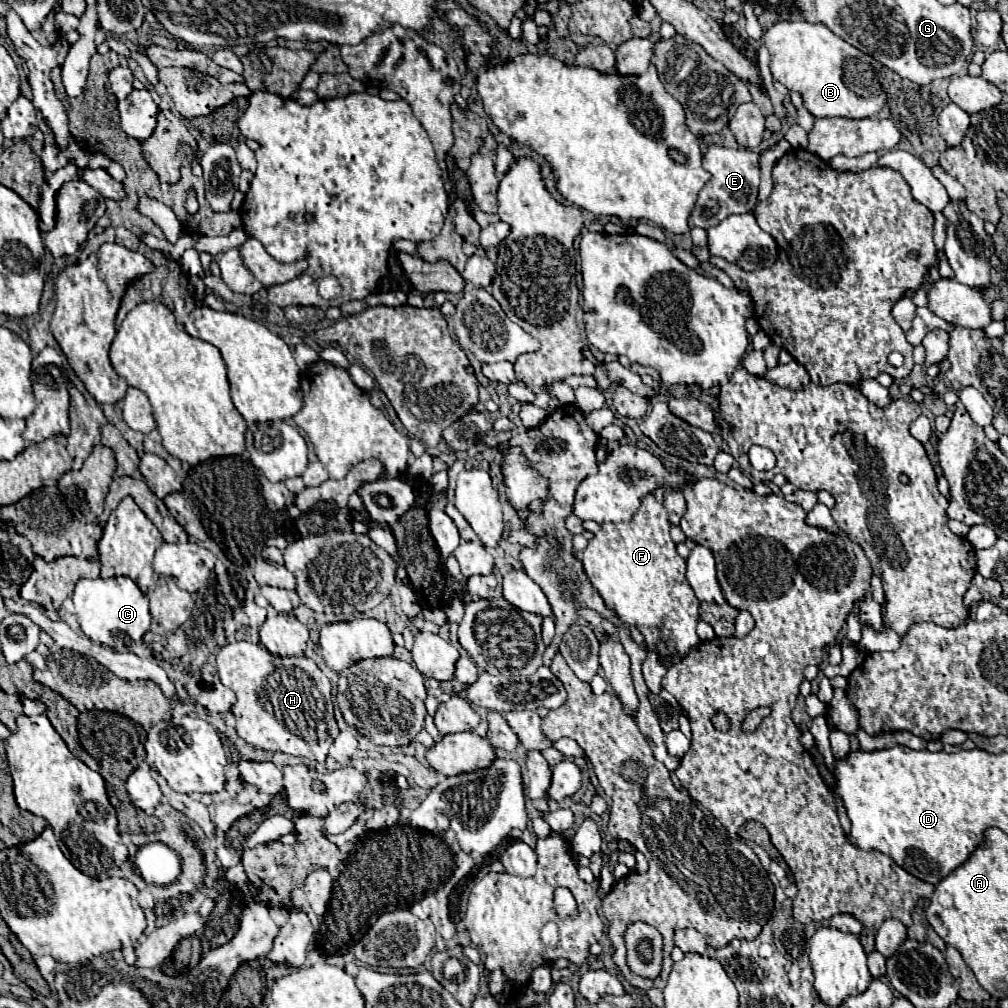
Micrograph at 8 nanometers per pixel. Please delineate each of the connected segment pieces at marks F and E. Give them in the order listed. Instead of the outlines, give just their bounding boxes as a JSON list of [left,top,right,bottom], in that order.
[[581,493,699,657],[689,145,759,229]]

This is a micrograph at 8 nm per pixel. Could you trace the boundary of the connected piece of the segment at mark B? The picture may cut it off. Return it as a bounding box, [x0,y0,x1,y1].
[763,21,887,119]

